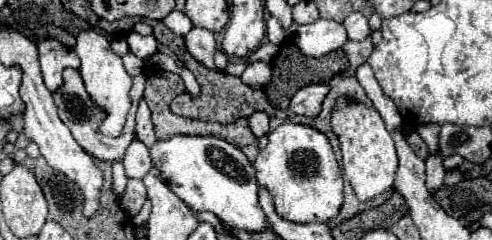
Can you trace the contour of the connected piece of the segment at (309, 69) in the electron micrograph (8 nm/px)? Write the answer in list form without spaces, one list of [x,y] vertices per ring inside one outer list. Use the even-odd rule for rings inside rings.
[[[287,38],[287,40],[281,44],[277,56],[273,58],[271,68],[273,68],[273,80],[269,82],[265,94],[267,94],[267,98],[269,98],[269,102],[271,102],[271,106],[281,108],[281,110],[287,110],[287,108],[289,108],[289,100],[293,98],[293,94],[295,94],[299,88],[303,88],[303,86],[307,86],[307,84],[321,84],[321,82],[331,80],[331,78],[337,76],[339,72],[345,72],[345,70],[349,68],[349,62],[347,62],[343,50],[341,50],[341,52],[329,52],[329,54],[321,56],[321,58],[307,58],[307,56],[299,54],[297,46],[293,44],[293,38]]]

